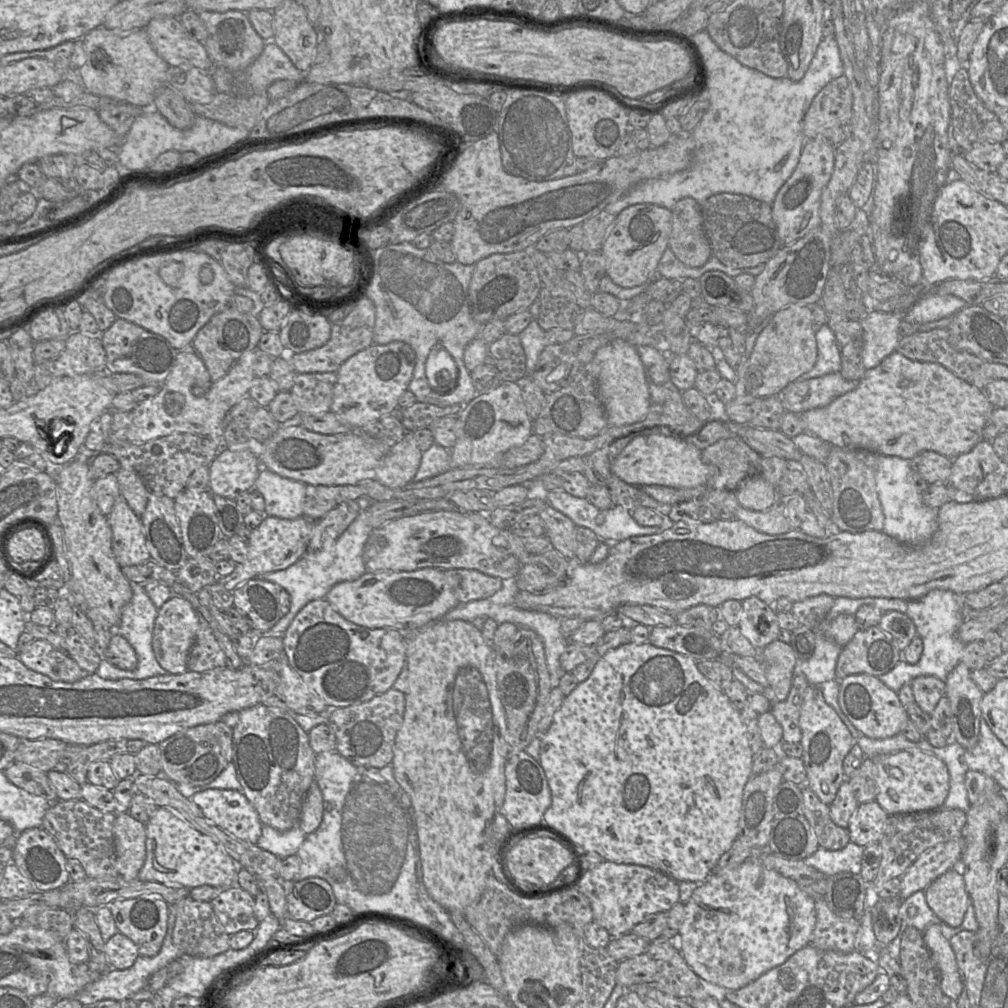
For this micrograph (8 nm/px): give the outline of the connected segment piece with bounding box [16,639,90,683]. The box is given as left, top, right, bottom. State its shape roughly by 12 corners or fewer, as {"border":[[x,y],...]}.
{"border":[[34,639],[17,649],[29,669],[54,681],[87,674],[67,653]]}

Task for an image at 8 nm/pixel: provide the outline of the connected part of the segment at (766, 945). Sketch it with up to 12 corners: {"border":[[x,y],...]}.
{"border":[[756,860],[712,874],[672,939],[735,990],[810,944],[813,899]]}

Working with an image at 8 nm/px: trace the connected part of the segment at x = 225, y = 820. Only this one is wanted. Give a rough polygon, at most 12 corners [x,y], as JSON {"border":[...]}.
{"border":[[240,790],[191,800],[206,818],[256,844],[263,824]]}

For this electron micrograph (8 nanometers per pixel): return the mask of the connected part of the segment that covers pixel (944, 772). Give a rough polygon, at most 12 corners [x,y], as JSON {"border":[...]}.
{"border":[[921,751],[871,760],[889,816],[942,808],[949,772]]}

